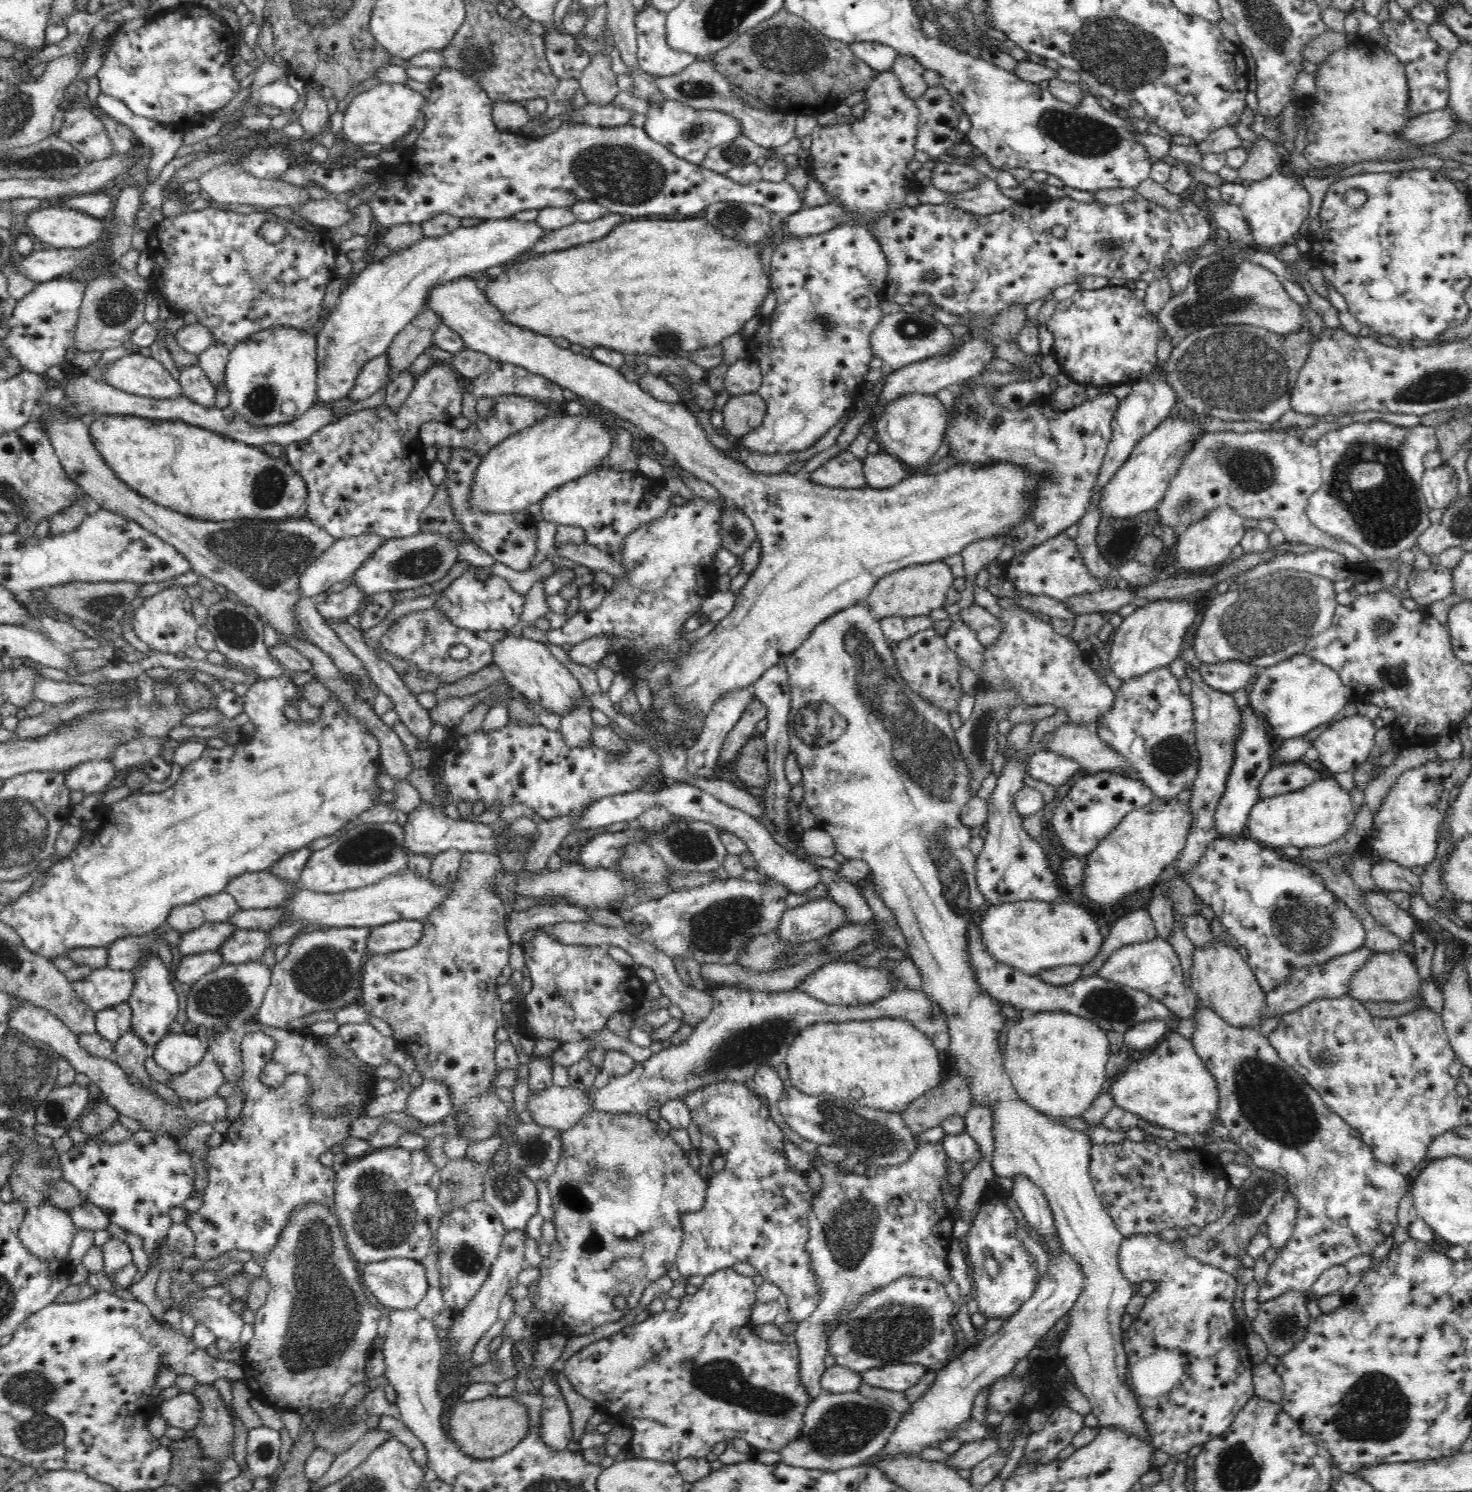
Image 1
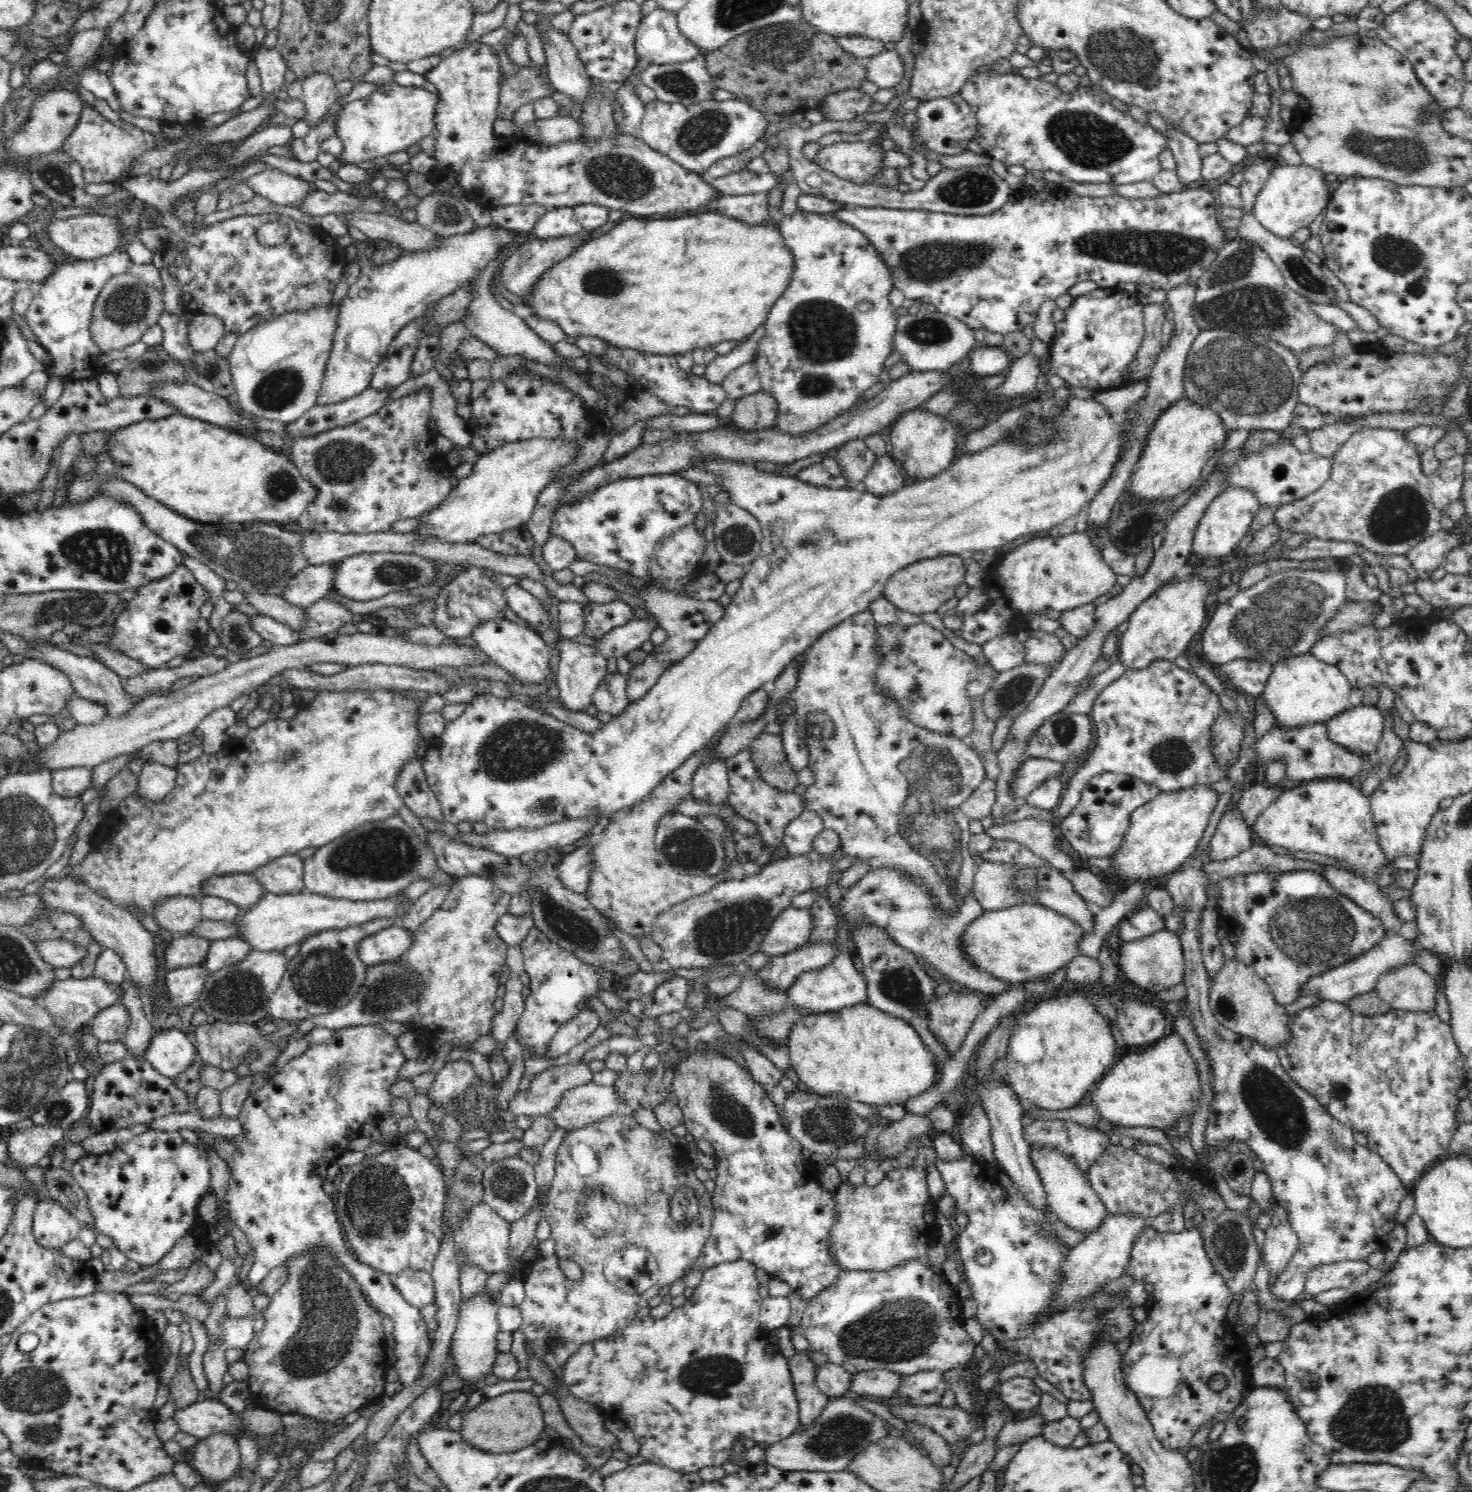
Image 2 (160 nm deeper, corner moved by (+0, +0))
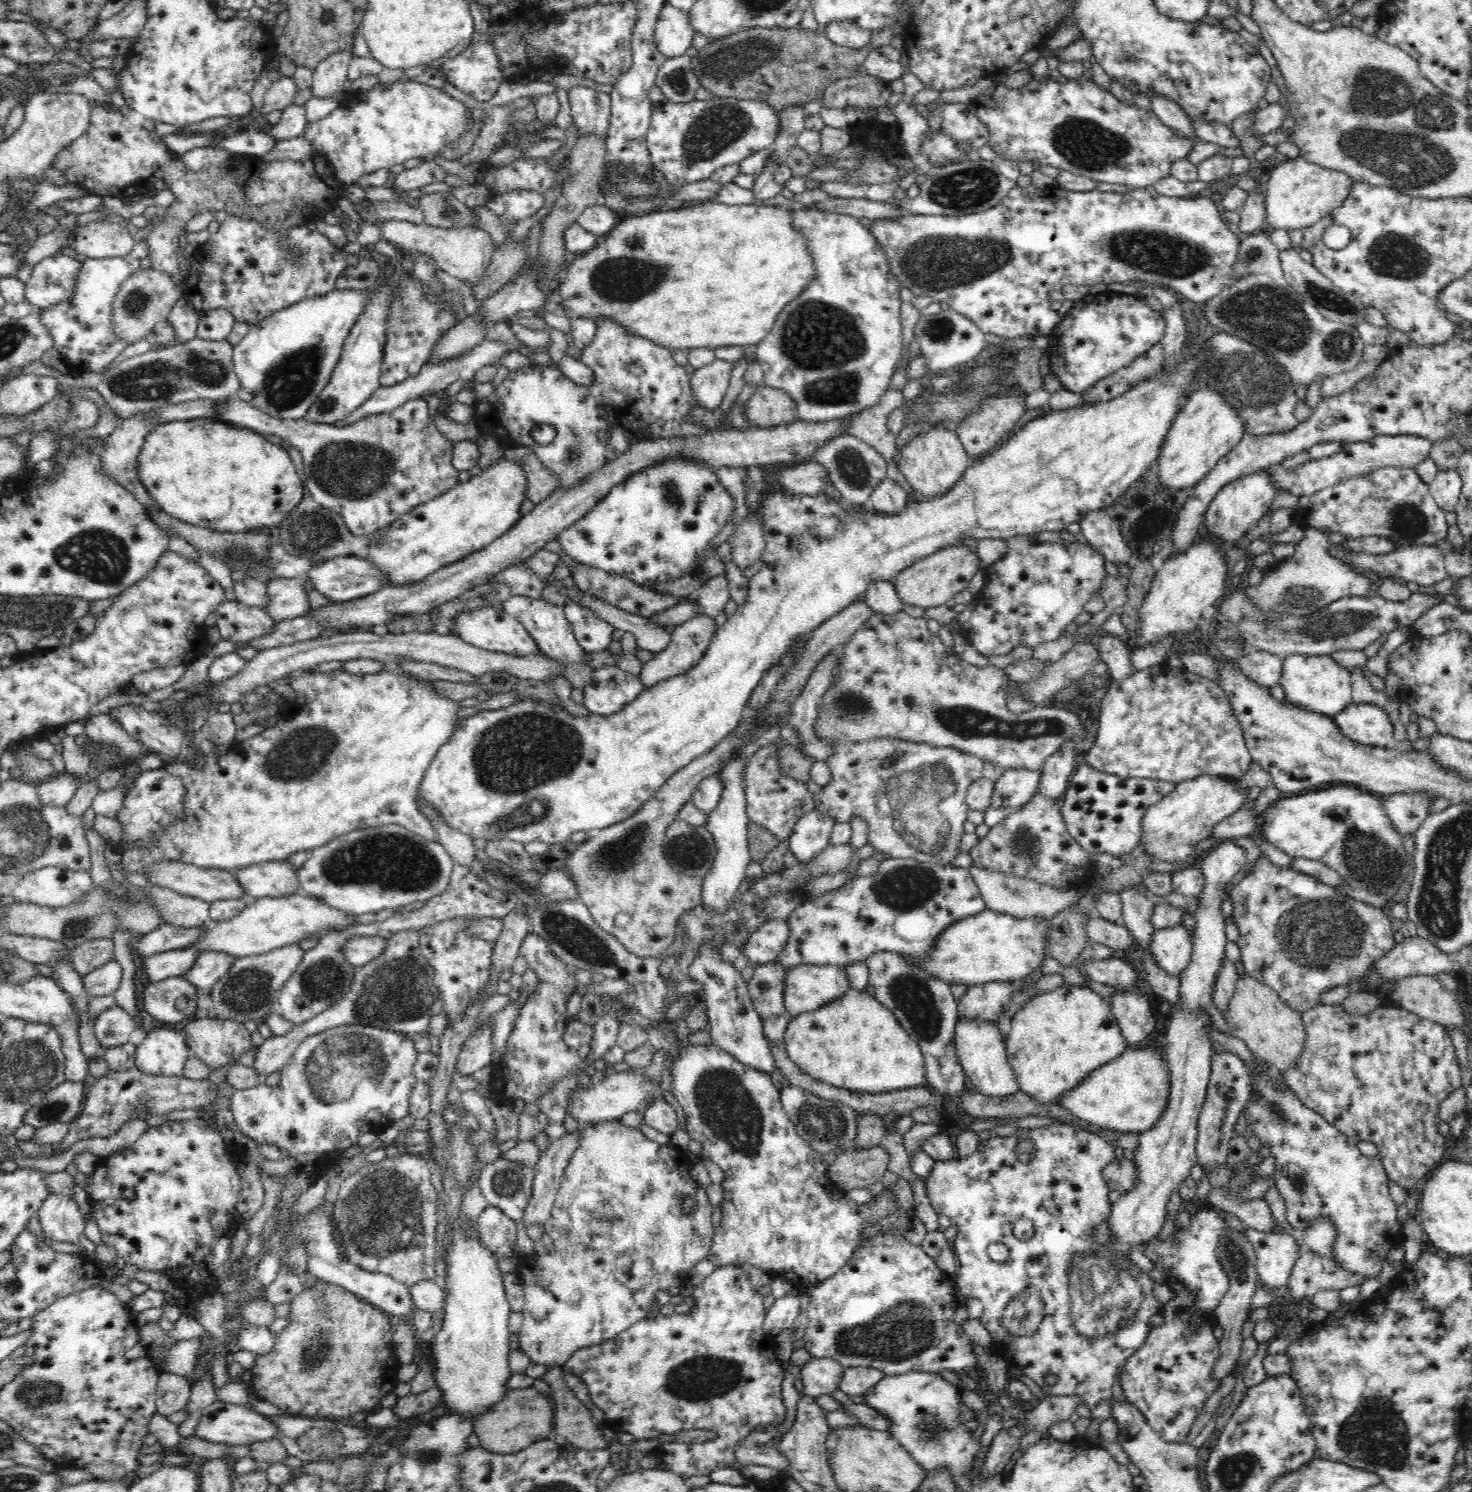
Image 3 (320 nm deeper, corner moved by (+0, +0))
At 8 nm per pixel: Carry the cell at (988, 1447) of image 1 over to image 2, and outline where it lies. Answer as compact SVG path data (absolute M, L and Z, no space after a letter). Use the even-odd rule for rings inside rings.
M1042 1415L1032 1416L1024 1420L1008 1421L1000 1432L998 1432L998 1448L1008 1446L1011 1444L1026 1443L1030 1438L1042 1435L1042 1428L1044 1428L1046 1419Z

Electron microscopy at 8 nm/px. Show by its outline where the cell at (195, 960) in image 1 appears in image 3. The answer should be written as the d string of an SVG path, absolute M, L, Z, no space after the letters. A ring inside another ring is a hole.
M183 976L150 983L142 998L144 1011L161 1023L176 1024L193 1017L199 990Z

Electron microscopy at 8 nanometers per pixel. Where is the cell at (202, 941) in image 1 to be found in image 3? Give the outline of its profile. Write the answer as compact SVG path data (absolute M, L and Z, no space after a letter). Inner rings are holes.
M191 946L152 954L152 956L144 958L142 972L146 974L150 983L183 976L194 964L199 954L200 952L197 952Z

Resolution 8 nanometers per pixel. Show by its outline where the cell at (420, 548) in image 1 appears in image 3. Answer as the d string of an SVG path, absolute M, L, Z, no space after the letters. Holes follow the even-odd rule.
M354 556L339 557L314 564L310 568L310 572L308 572L308 580L314 585L316 591L324 595L328 601L334 603L363 598L390 585L374 563L370 563L370 561L366 561L362 557Z

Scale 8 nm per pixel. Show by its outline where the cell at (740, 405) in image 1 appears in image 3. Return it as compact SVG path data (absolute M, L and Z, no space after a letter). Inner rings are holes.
M760 386L745 405L754 427L768 429L797 420L795 402L782 389Z

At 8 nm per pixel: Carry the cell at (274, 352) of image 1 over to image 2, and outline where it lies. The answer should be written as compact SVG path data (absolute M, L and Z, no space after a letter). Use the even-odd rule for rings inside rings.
M328 303L306 312L286 312L238 337L227 359L241 410L288 424L317 405L339 311L338 305Z

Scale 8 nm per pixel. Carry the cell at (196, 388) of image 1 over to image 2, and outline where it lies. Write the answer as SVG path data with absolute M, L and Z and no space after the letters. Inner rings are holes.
M166 311L160 316L158 323L163 328L163 341L161 342L163 348L180 363L187 363L195 353L190 345L190 337L188 337L188 323L183 314L177 316Z

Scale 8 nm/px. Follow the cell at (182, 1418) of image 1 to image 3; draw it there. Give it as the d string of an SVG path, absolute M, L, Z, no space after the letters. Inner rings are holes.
M217 1400L204 1408L200 1416L200 1424L194 1428L197 1437L220 1444L250 1445L262 1440L272 1440L278 1437L278 1425L266 1415L254 1411L246 1405L232 1404Z

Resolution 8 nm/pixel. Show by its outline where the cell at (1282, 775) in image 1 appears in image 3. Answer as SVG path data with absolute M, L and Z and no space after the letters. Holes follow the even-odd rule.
M1247 803L1242 804L1238 812L1234 812L1232 816L1228 816L1219 822L1211 832L1211 837L1213 839L1228 839L1240 836L1254 836L1257 827L1254 827L1256 824L1256 816L1254 814L1254 806L1248 811L1246 809Z

